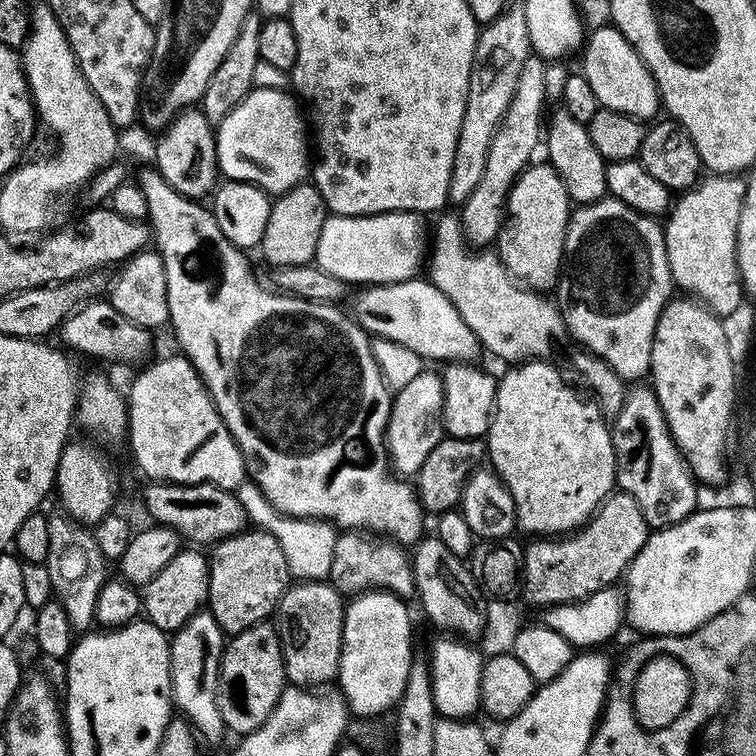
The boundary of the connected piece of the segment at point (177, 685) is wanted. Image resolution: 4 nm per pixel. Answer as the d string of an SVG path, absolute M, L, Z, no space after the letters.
M207 610L195 612L170 640L170 674L175 711L191 724L197 737L208 744L220 744L226 737L218 699L220 659L225 643L226 634L218 626L214 614Z

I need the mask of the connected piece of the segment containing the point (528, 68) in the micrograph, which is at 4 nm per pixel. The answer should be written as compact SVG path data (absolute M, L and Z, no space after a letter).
M529 54L526 62L522 62L522 71L518 73L518 87L514 89L514 98L510 98L510 106L506 106L506 114L494 134L494 142L490 142L490 154L486 154L486 171L478 181L474 194L470 194L468 201L462 205L461 223L464 226L464 237L469 245L488 246L500 235L500 225L504 223L504 208L508 205L508 195L514 182L524 173L524 169L533 163L536 147L542 144L542 129L546 124L546 73L547 63L535 54Z

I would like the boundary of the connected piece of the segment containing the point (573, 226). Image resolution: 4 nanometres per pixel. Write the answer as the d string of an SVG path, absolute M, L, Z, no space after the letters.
M615 198L579 205L568 219L566 267L555 285L555 303L564 315L564 325L585 352L593 352L626 382L640 382L652 371L650 350L658 318L674 292L670 262L666 258L664 229L659 219L642 214Z

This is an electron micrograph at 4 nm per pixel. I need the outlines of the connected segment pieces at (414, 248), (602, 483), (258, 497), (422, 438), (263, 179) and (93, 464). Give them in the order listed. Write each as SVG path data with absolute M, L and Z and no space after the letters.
M394 211L370 216L333 216L329 215L323 223L318 240L315 264L339 280L356 286L375 286L377 284L397 284L413 280L423 267L428 248L428 232L424 230L423 215L417 212Z
M526 360L519 366L512 366L508 373L499 377L496 385L496 407L492 414L492 425L488 427L486 437L486 456L490 461L501 482L510 490L514 498L516 507L516 526L522 533L529 532L532 538L555 538L565 534L571 534L577 528L584 527L588 519L600 509L601 504L612 495L616 488L616 459L614 458L614 446L612 445L612 434L609 421L600 410L600 405L596 403L591 395L585 394L579 387L564 381L564 376L559 372L561 369L555 363L547 360Z
M245 482L235 489L242 510L246 510L249 521L264 532L274 534L278 538L278 546L282 546L282 554L286 554L286 566L289 573L297 581L327 580L330 574L330 561L334 555L334 542L337 529L326 520L313 520L298 516L287 516L279 512L262 494L262 490L254 482Z
M421 370L418 378L406 382L406 386L395 389L392 409L388 419L386 447L391 467L401 477L415 477L416 472L426 462L430 450L444 439L444 381L441 373Z
M254 88L216 128L216 153L220 173L225 179L256 184L264 191L280 195L296 184L303 183L310 170L310 156L306 154L308 130L299 101L285 89Z
M73 439L65 444L58 458L55 495L60 495L63 515L72 516L81 524L94 526L113 511L116 504L116 472L108 456L100 448L84 440Z

